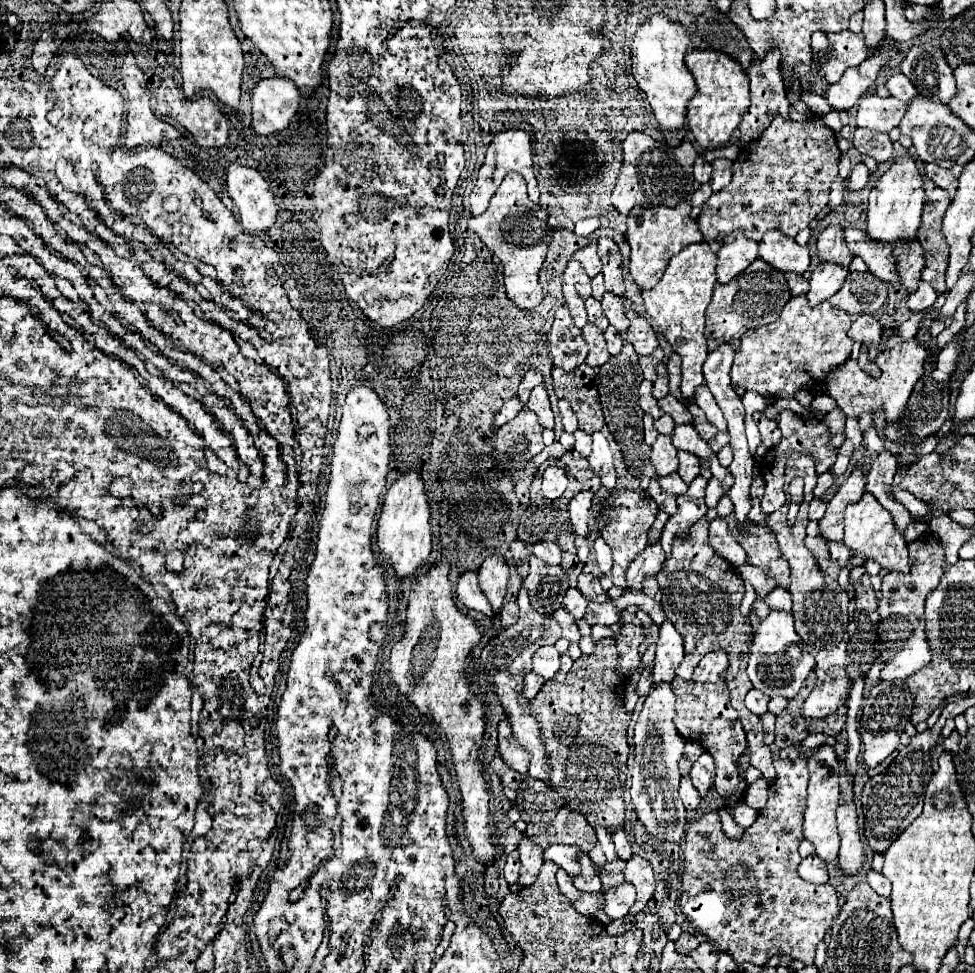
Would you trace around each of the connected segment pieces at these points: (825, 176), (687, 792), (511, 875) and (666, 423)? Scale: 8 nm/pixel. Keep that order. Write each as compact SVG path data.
M775 118L759 140L741 148L739 158L733 162L733 180L729 186L713 194L703 206L697 218L703 242L713 246L713 240L719 240L727 230L723 222L729 222L729 230L743 230L755 242L769 230L795 236L827 206L839 158L841 150L837 148L835 134L821 118L807 122Z
M683 776L681 778L681 786L679 786L679 796L681 796L681 802L685 806L685 810L695 810L701 802L701 796L697 794L697 790L693 788L689 776Z
M513 850L505 862L505 880L509 884L515 884L517 878L519 878L519 852Z
M663 414L659 420L655 420L655 428L657 428L659 434L667 434L667 436L671 436L671 432L673 432L673 428L675 428L675 422L673 422L671 416Z

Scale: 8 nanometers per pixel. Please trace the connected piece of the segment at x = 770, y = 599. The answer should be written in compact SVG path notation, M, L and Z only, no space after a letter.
M775 588L765 597L765 602L771 608L771 610L787 610L791 612L792 610L792 599L789 592L783 588Z

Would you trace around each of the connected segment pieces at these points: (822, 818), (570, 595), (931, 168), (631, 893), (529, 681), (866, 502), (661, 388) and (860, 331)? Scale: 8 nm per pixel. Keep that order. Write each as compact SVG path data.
M825 744L819 750L813 752L813 756L807 762L809 768L809 796L807 796L807 808L803 812L805 818L805 838L815 846L815 852L821 860L835 862L837 860L837 852L839 852L839 834L837 834L837 822L835 822L835 808L839 804L839 786L837 786L837 754L833 750L833 746Z
M569 588L565 598L563 598L563 610L567 610L573 618L583 618L585 616L585 608L587 608L587 600L583 598L583 594L577 588Z
M927 164L925 170L927 170L927 176L929 176L939 188L947 190L951 198L955 196L955 190L957 190L957 178L953 178L953 174L951 174L949 170L939 168L937 164Z
M623 882L621 886L605 892L605 914L611 920L623 918L623 916L627 916L633 902L635 902L635 888L631 884Z
M535 672L525 674L525 680L523 680L523 692L521 692L521 694L523 694L527 700L535 698L535 696L537 696L537 692L541 690L543 682L545 682L545 680L543 680L539 674L535 674Z
M865 492L857 504L851 504L845 510L845 542L849 550L859 552L865 560L881 564L889 572L907 572L907 542L897 534L893 516L875 500L873 494Z
M659 364L657 368L657 380L653 384L653 398L663 398L669 394L669 380L667 380L667 368L665 364Z
M857 316L849 328L849 338L855 342L873 342L875 346L879 346L881 342L881 324L877 318L873 316Z

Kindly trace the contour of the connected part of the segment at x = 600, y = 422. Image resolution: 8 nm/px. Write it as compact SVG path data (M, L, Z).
M581 364L573 372L553 368L553 386L559 398L565 398L577 414L579 428L593 434L605 426L597 394L597 368Z

